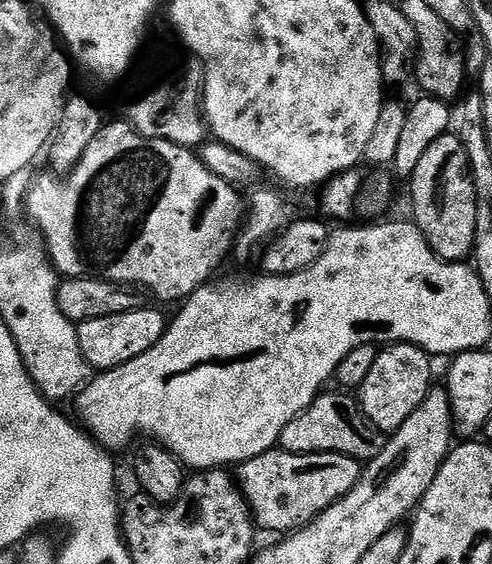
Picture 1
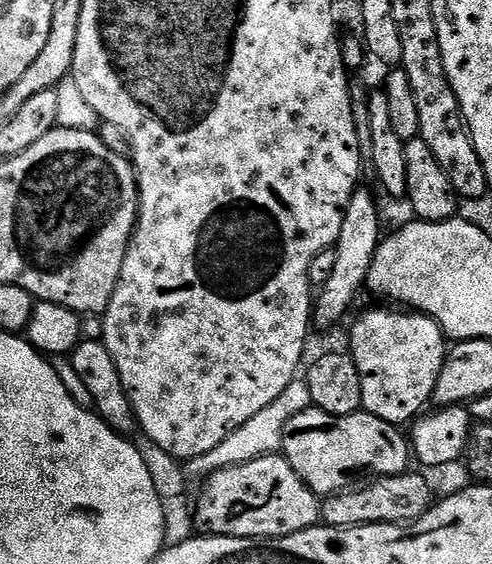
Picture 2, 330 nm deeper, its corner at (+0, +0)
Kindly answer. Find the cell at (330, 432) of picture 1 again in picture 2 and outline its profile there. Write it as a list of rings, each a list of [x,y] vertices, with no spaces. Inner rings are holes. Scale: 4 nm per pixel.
[[[311,407],[302,414],[294,414],[290,422],[286,422],[286,430],[282,434],[282,446],[280,452],[285,460],[294,466],[298,478],[310,486],[310,490],[321,498],[336,495],[351,489],[359,476],[364,478],[379,478],[381,476],[399,476],[401,472],[407,472],[410,468],[410,440],[404,436],[399,427],[390,422],[382,422],[374,414],[363,410],[349,416],[331,416],[322,410]]]

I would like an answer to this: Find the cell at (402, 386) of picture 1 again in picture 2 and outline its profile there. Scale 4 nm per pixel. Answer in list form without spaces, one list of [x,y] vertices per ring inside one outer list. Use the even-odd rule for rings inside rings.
[[[372,308],[369,312],[362,313],[353,322],[350,355],[352,361],[358,366],[358,378],[362,378],[361,409],[382,418],[382,422],[404,426],[404,423],[407,425],[415,421],[429,407],[427,404],[430,404],[432,400],[438,374],[442,374],[444,357],[448,355],[450,348],[446,343],[444,331],[432,317],[415,310],[388,308]]]

